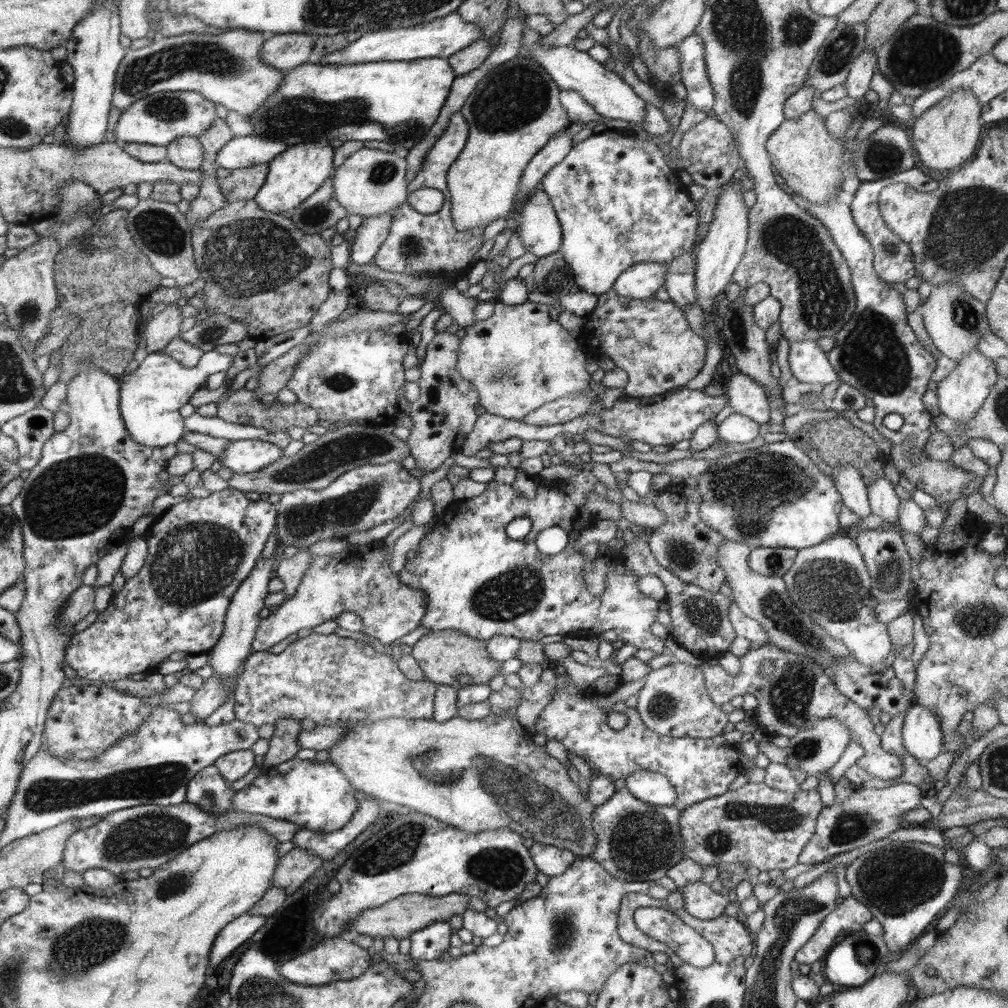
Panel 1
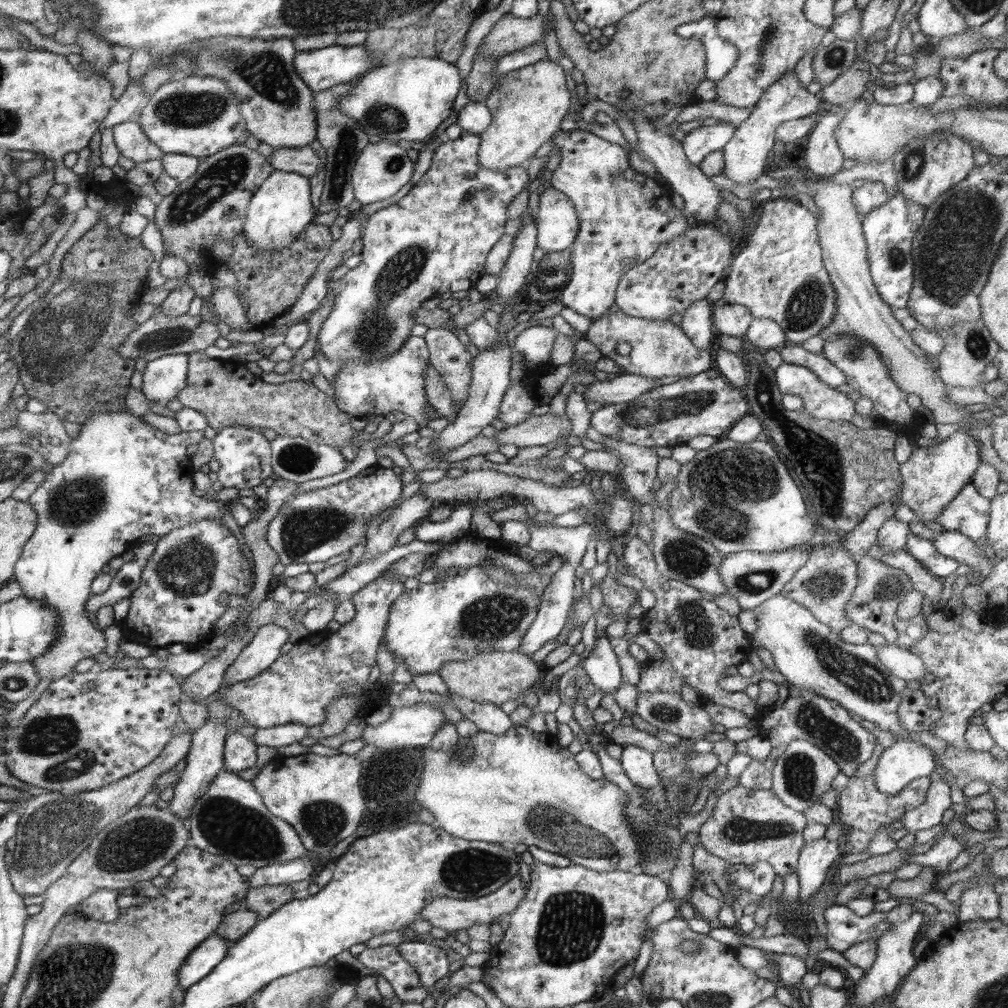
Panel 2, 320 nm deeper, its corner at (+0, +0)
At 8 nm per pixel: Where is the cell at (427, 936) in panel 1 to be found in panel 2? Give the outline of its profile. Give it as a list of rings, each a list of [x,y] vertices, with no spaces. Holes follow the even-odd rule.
[[[406,940],[397,949],[402,958],[417,970],[421,983],[427,988],[449,975],[449,958],[440,947],[427,945],[422,941]]]

